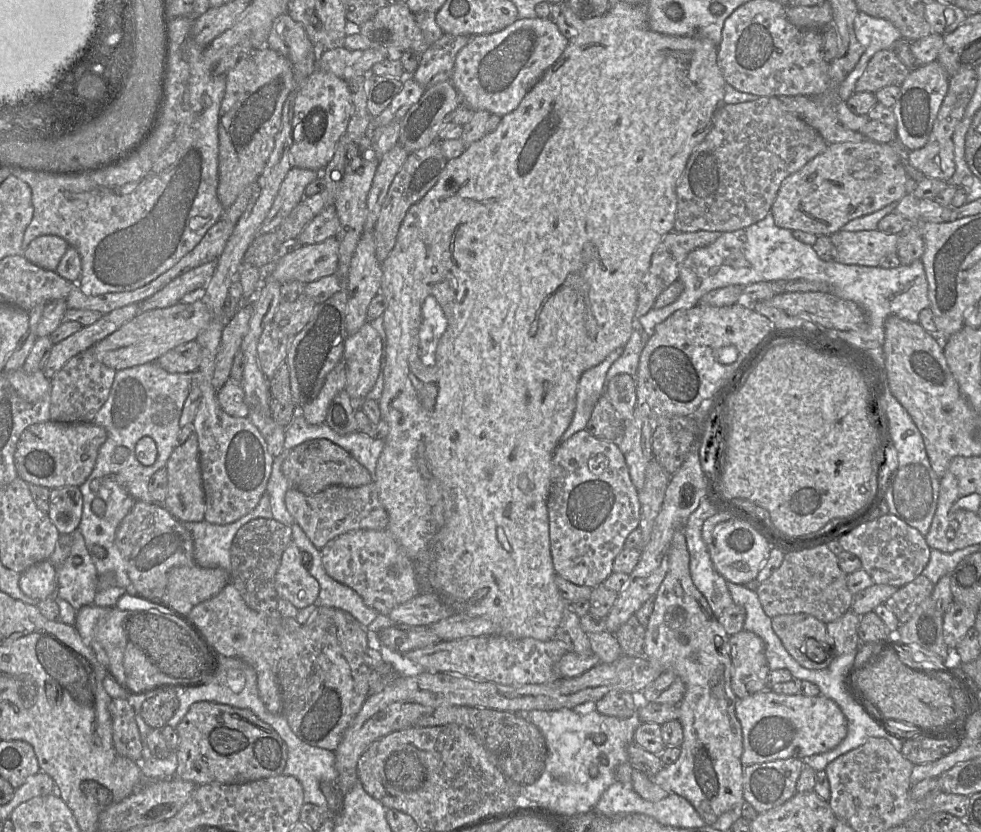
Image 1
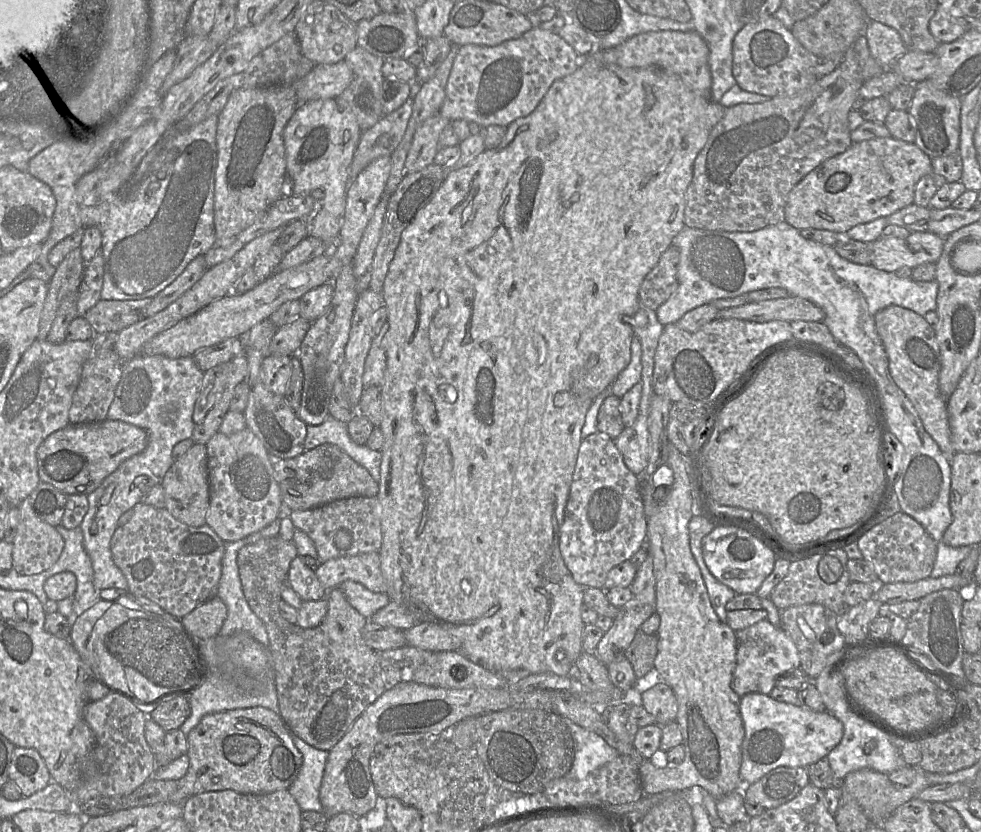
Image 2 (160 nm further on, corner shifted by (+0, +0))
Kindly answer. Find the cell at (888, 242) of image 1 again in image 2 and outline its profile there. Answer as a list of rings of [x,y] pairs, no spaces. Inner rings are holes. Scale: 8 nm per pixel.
[[[929,231],[911,232],[906,238],[882,236],[873,242],[872,266],[896,272],[902,267],[935,264],[941,256],[944,238]]]

